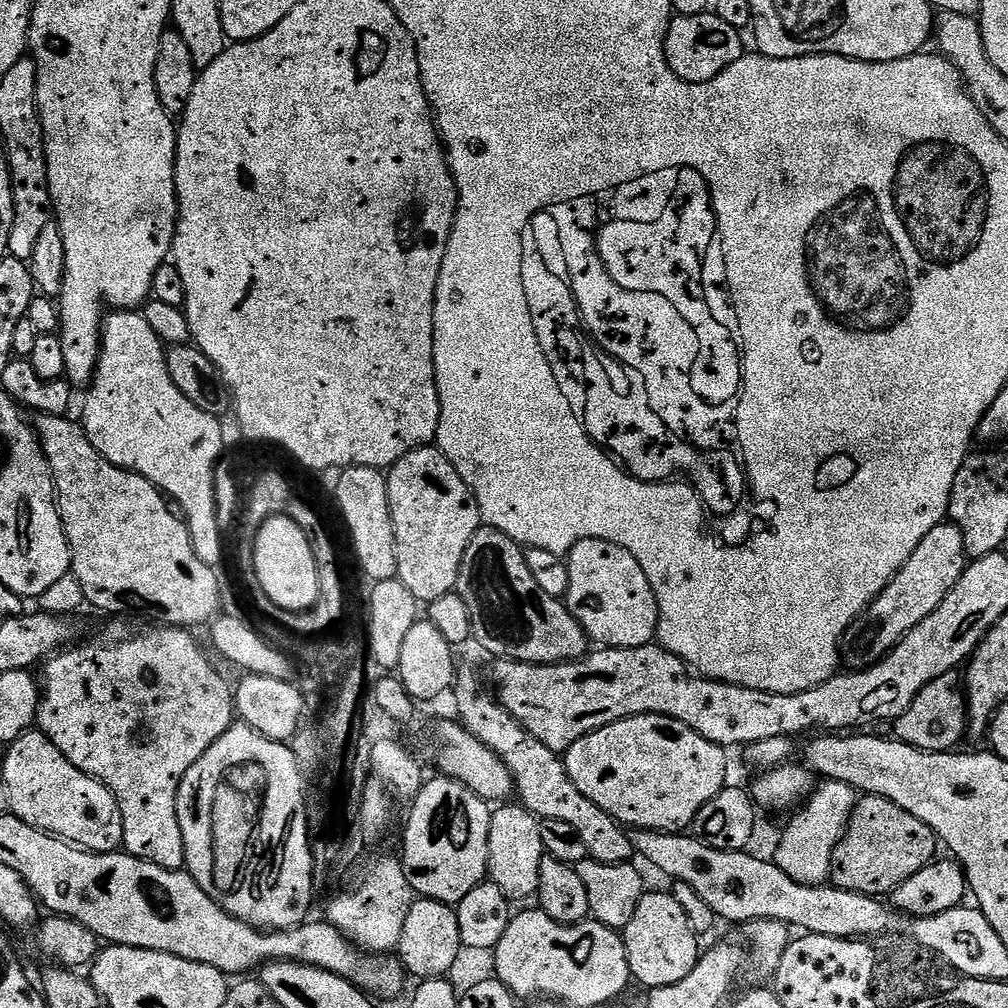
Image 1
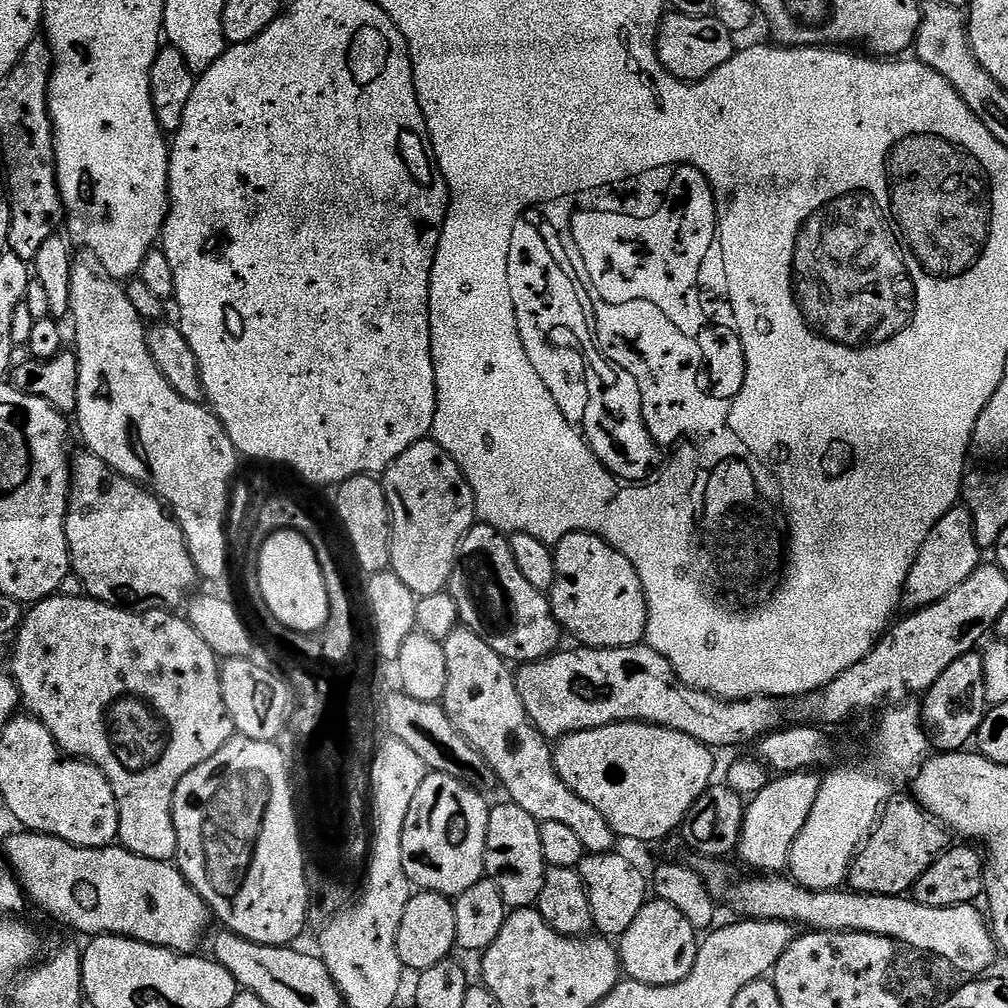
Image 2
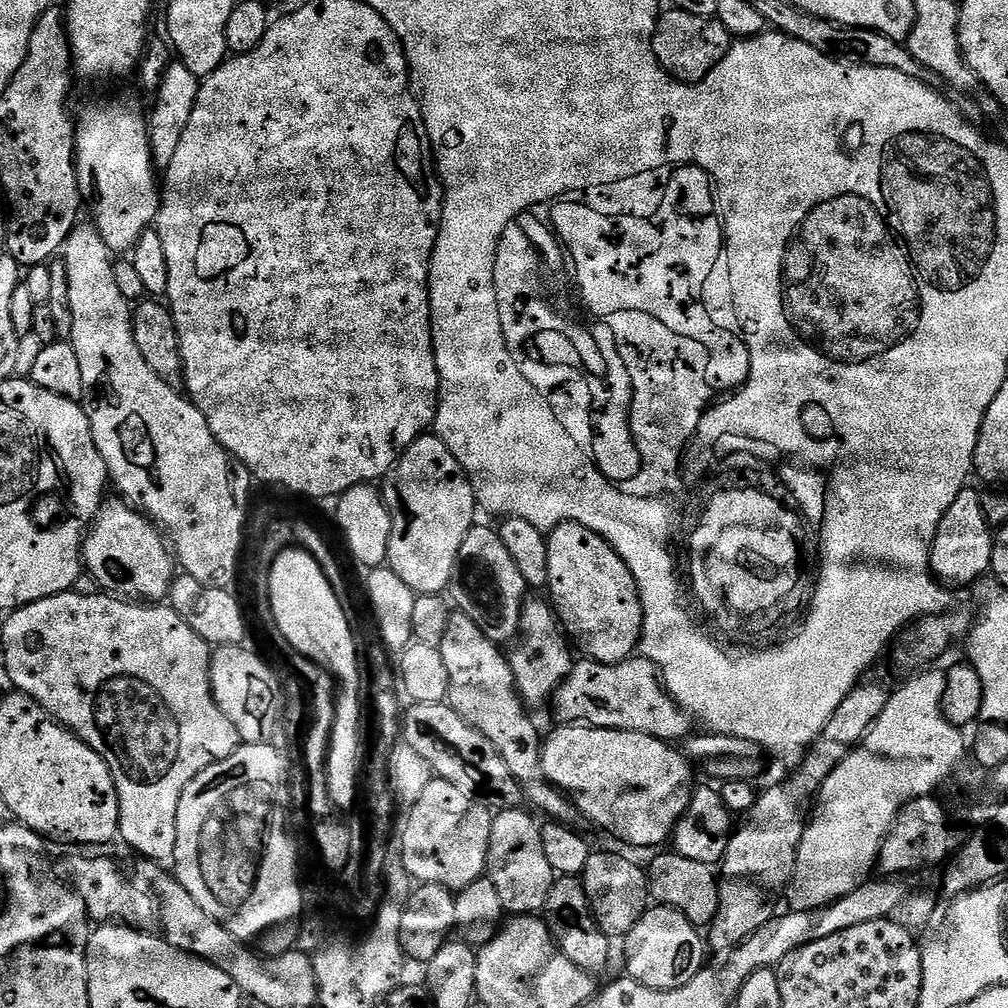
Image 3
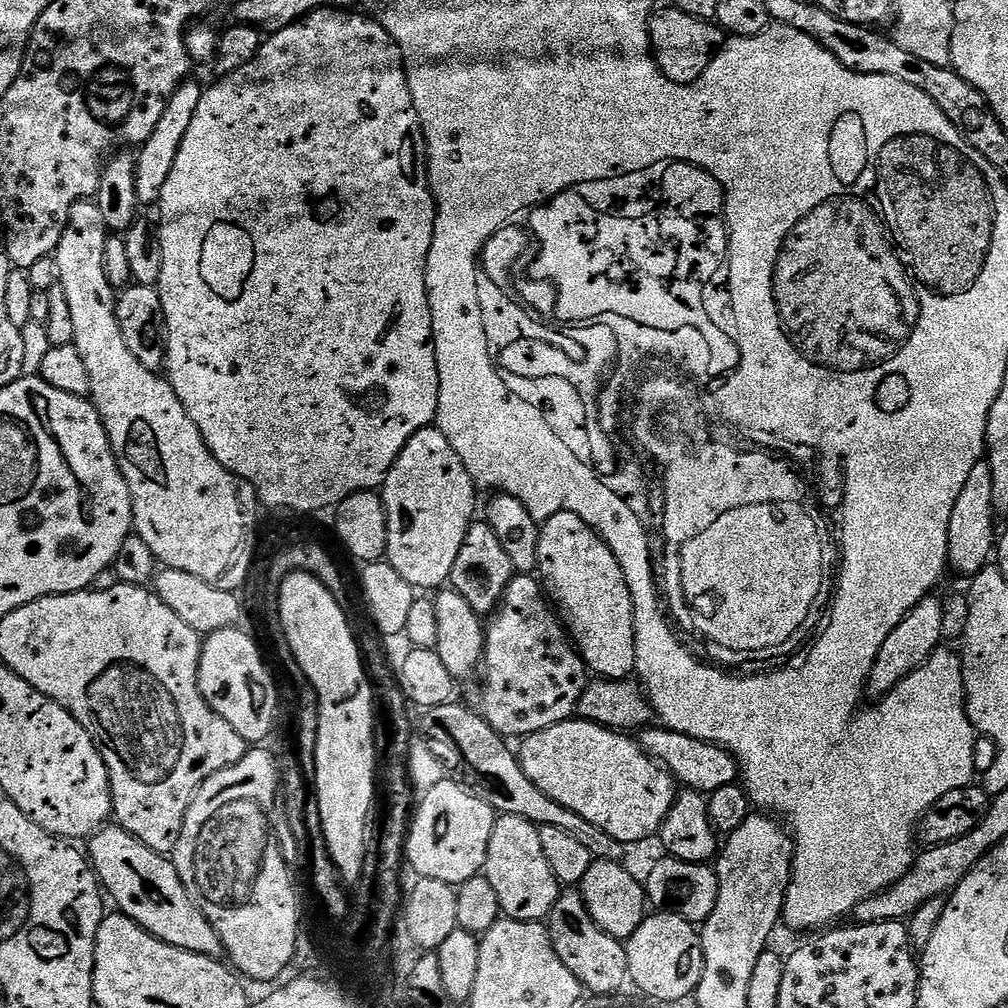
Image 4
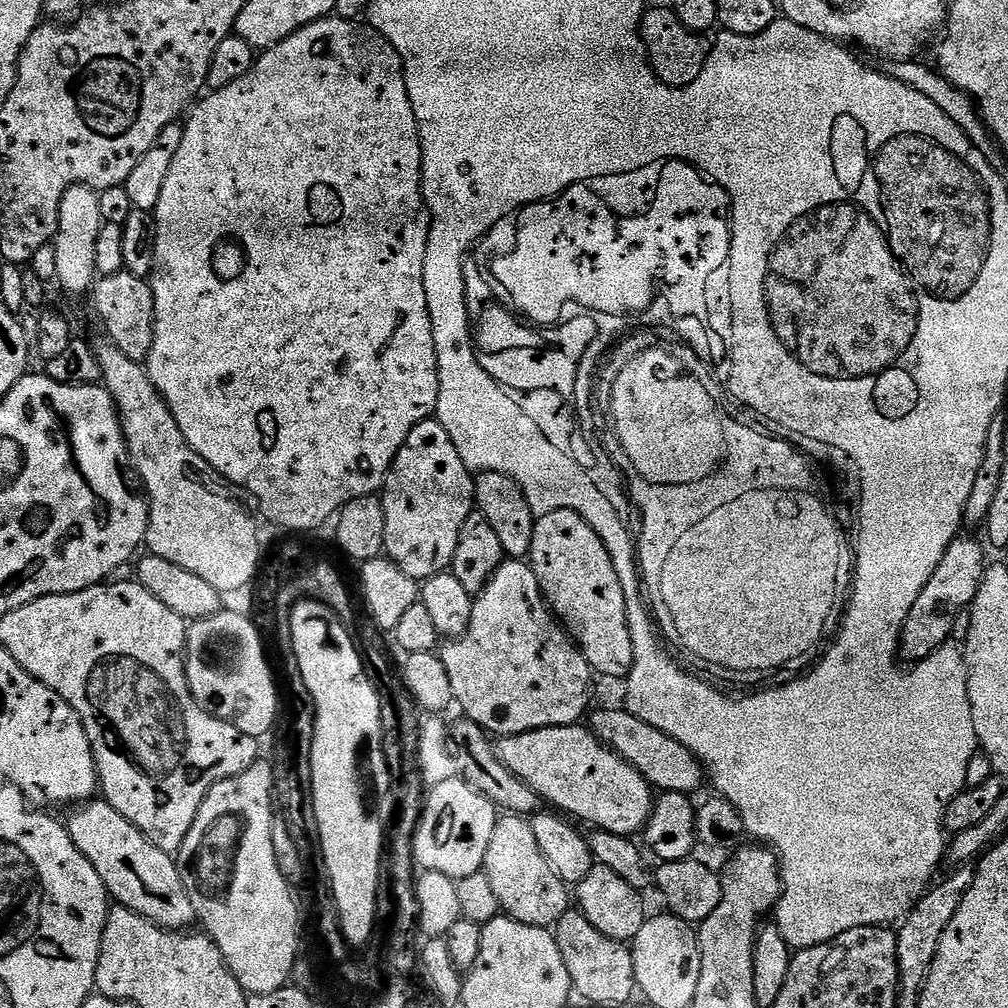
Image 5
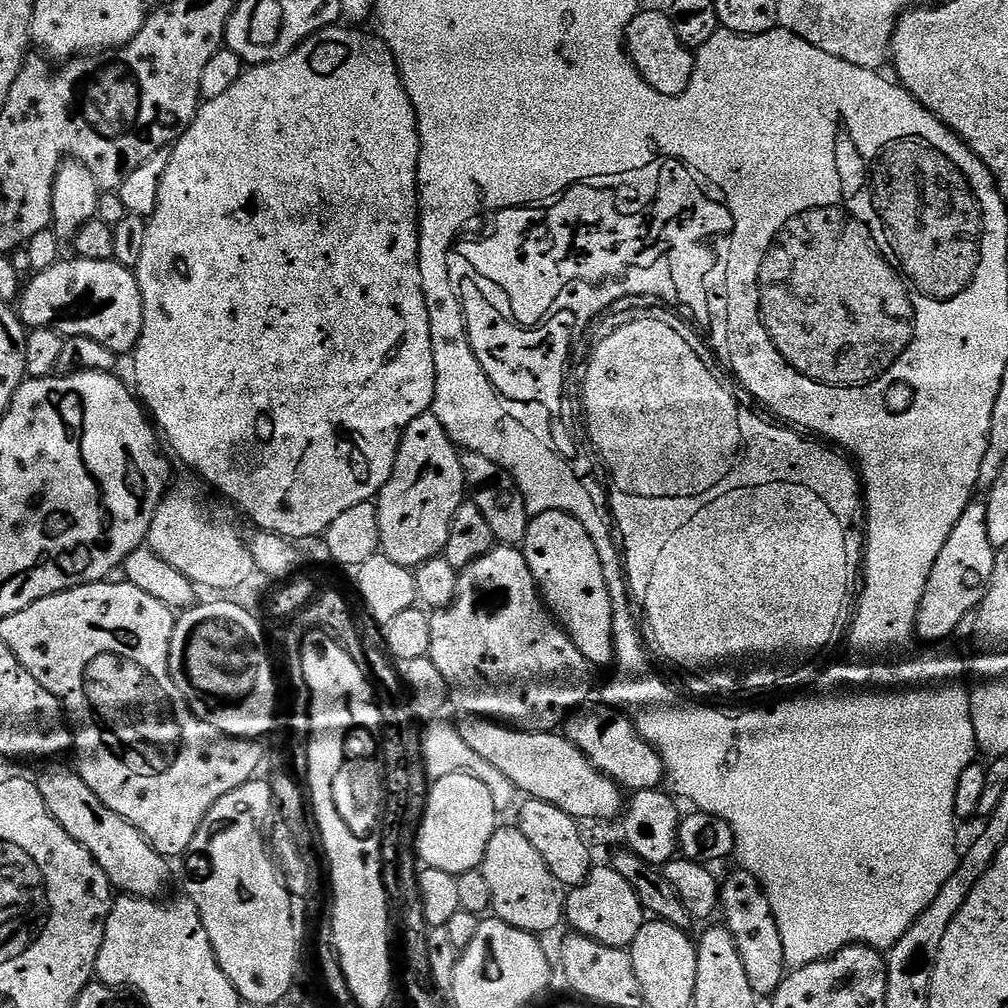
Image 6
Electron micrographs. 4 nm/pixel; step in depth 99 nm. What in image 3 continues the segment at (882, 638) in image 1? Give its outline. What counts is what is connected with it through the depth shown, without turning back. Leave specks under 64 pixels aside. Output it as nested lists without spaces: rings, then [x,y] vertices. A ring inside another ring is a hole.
[[[965,486],[954,498],[950,510],[942,514],[942,522],[938,522],[936,537],[932,543],[932,553],[928,559],[928,566],[933,576],[949,590],[975,585],[976,581],[987,577],[992,566],[992,542],[994,539],[993,525],[989,524],[984,513],[984,502],[981,493],[976,493],[972,486]]]

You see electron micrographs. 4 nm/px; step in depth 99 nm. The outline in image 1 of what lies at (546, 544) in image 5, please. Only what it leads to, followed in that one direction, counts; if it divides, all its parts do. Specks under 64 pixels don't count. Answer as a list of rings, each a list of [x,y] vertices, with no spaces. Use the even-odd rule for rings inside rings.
[[[583,540],[570,549],[566,563],[570,574],[566,603],[570,614],[582,626],[593,645],[605,648],[641,648],[657,639],[658,602],[654,598],[650,578],[646,578],[646,570],[638,566],[638,558],[634,558],[630,550],[622,550],[622,546],[614,542]]]

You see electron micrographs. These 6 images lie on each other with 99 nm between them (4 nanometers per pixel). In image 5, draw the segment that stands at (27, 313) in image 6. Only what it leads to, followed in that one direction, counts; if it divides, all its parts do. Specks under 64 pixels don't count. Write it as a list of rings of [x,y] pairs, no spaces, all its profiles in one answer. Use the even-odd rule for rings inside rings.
[[[119,272],[113,276],[100,276],[91,289],[92,308],[100,319],[102,327],[108,331],[107,339],[115,344],[126,358],[137,362],[147,361],[150,346],[154,342],[154,294],[151,283],[145,277],[129,272]]]

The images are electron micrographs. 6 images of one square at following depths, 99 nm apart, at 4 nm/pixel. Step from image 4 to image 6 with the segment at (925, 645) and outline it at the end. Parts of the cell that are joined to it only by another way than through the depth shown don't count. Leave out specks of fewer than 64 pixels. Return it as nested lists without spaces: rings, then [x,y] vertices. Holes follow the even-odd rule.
[[[984,502],[969,504],[962,518],[958,518],[958,526],[954,526],[950,538],[946,538],[946,546],[942,546],[942,554],[938,554],[934,570],[930,570],[930,578],[918,606],[916,635],[921,641],[944,640],[954,635],[960,623],[968,615],[969,619],[986,598],[998,555],[998,549],[990,542],[990,530],[986,530],[987,509],[988,505]]]

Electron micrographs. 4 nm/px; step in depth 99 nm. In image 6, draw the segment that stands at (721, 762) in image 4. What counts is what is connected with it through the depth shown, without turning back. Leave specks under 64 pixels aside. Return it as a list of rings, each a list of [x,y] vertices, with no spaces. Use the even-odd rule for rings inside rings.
[[[589,702],[577,708],[567,717],[562,732],[571,744],[578,746],[578,750],[586,754],[586,758],[597,770],[629,793],[660,788],[665,783],[664,763],[654,746],[640,737],[632,724],[631,716],[624,715],[611,704]]]

